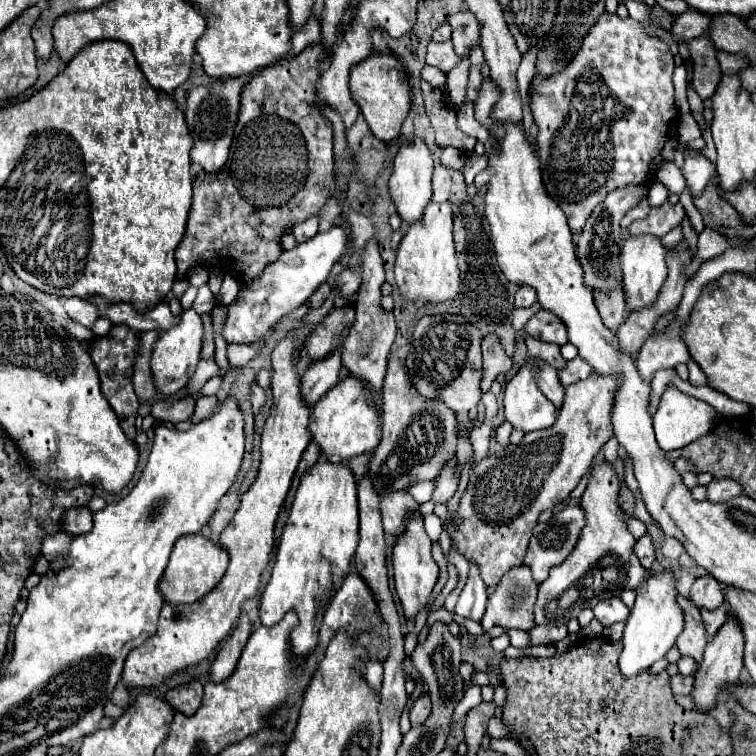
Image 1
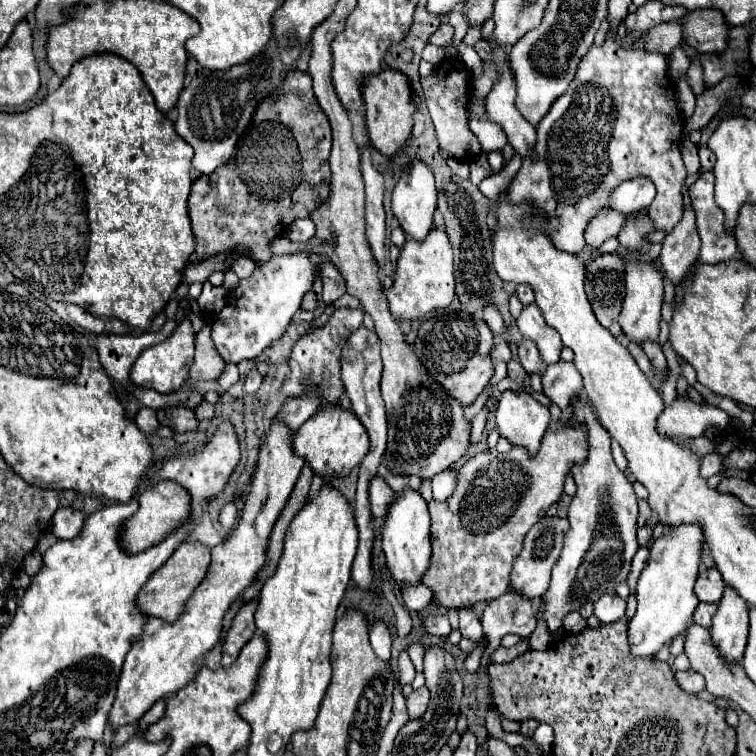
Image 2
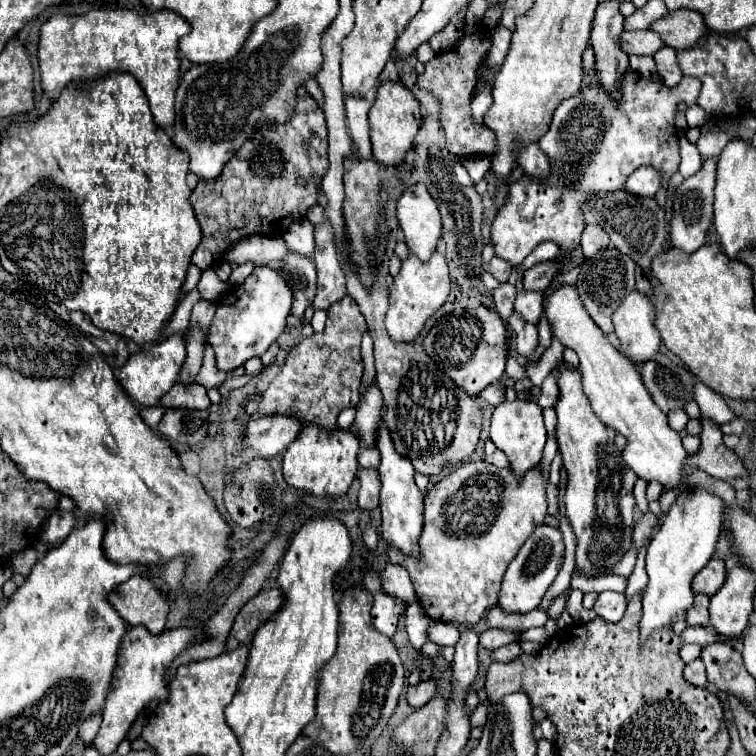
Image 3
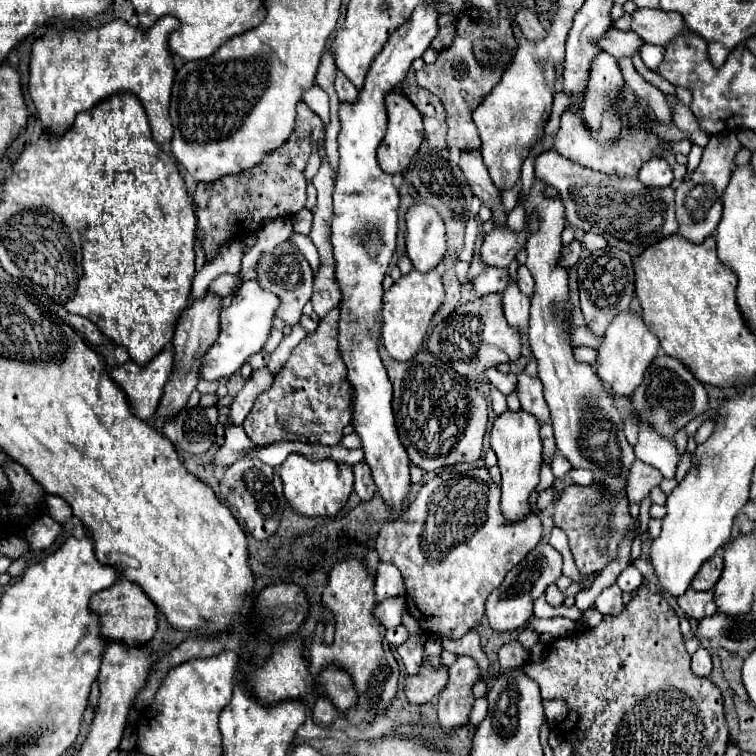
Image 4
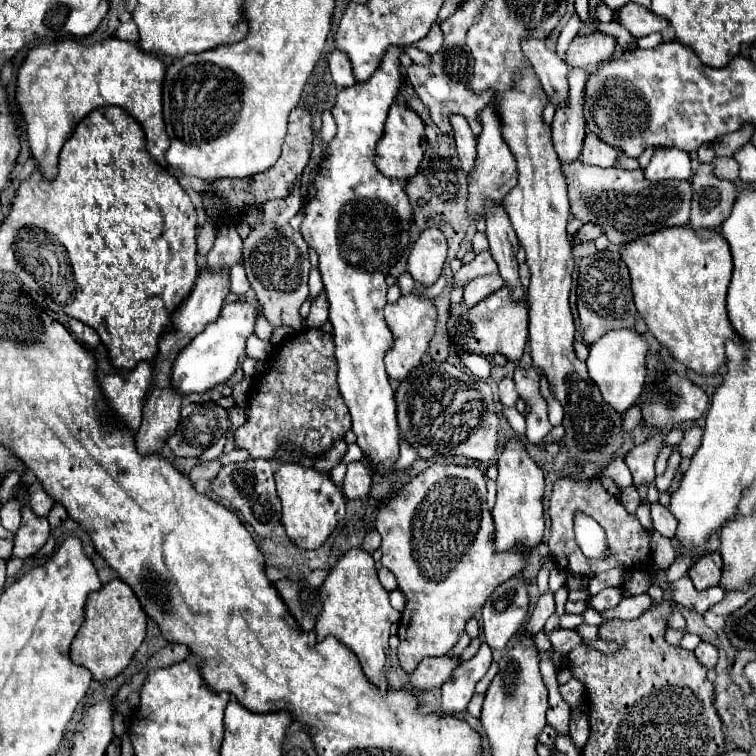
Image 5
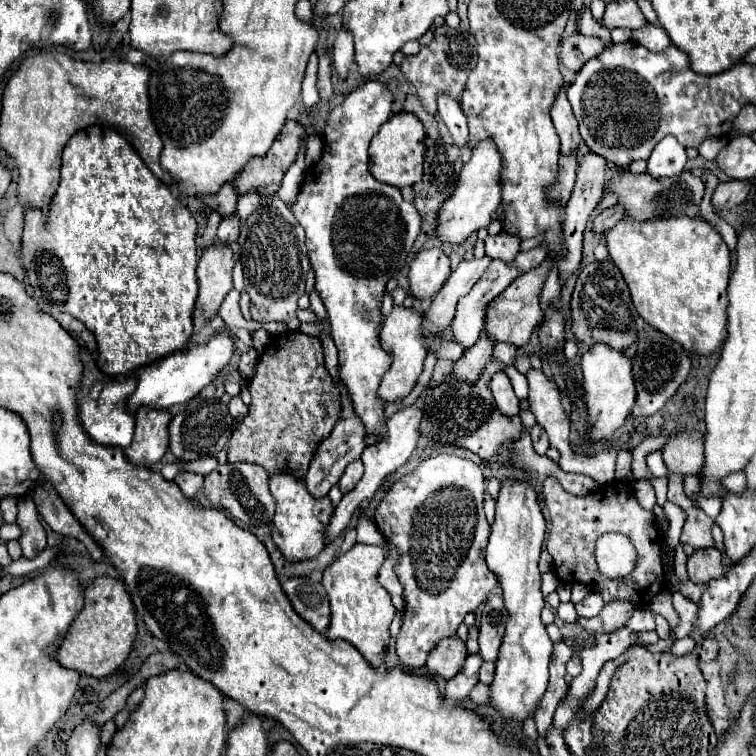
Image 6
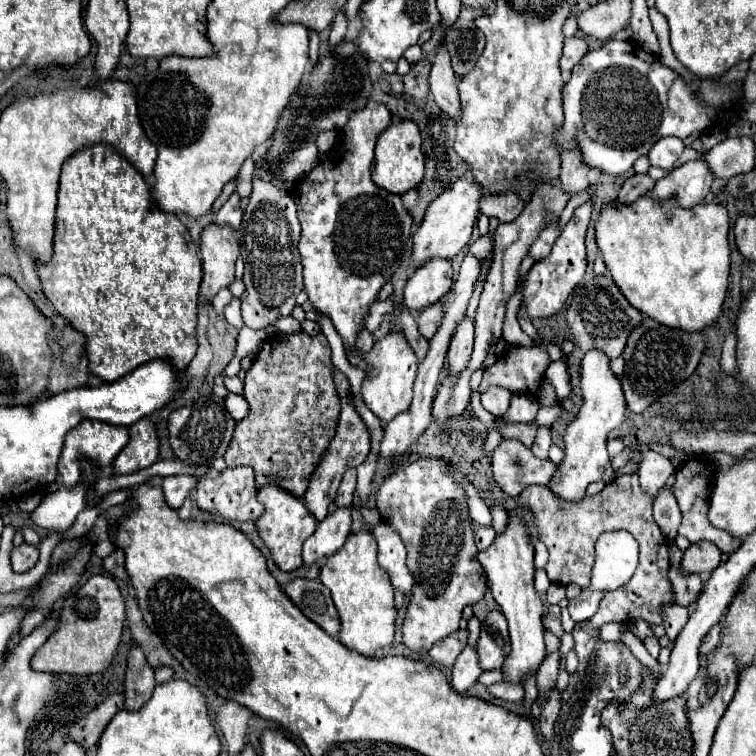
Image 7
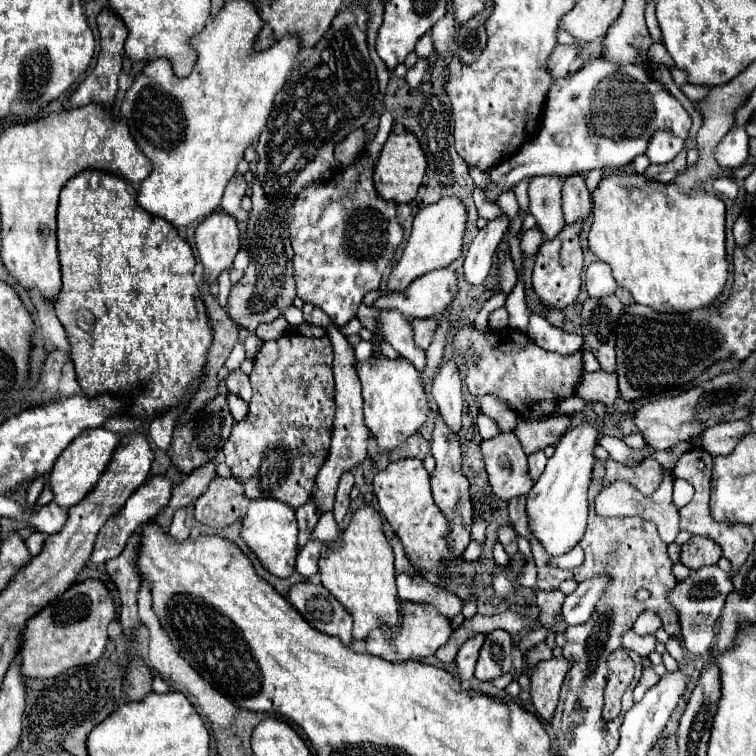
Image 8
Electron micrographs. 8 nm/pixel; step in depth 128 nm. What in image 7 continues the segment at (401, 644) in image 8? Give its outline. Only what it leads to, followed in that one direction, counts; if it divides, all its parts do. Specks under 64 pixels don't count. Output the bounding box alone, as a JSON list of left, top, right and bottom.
[376,458,486,656]

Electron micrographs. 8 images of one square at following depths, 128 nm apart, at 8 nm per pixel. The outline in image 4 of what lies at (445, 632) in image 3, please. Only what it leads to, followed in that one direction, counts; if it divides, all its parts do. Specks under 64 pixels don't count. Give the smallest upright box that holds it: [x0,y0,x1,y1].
[442,630,488,679]

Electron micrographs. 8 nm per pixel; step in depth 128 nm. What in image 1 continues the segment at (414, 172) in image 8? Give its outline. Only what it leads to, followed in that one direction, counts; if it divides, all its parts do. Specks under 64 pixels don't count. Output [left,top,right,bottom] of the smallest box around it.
[350,54,410,142]

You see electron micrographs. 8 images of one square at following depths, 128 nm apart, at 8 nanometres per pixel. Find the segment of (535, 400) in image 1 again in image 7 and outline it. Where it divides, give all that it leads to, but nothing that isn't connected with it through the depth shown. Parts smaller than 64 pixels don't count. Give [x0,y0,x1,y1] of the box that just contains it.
[476,516,546,684]

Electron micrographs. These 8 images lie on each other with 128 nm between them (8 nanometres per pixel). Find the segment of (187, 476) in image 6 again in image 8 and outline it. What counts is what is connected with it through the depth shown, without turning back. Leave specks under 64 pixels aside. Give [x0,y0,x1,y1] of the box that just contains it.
[90,476,172,564]

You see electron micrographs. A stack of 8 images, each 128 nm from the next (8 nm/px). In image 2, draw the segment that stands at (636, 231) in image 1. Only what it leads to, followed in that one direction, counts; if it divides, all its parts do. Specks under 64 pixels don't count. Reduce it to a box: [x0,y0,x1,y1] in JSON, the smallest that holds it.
[508,34,686,254]

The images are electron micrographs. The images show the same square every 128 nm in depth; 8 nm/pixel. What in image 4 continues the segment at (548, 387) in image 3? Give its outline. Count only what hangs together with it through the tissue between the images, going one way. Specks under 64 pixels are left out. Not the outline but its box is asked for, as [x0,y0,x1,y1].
[516,372,550,426]

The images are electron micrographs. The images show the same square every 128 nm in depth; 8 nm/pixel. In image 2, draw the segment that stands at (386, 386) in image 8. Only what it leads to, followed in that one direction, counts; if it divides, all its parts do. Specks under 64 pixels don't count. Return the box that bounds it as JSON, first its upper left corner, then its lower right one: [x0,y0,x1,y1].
[386,228,454,320]

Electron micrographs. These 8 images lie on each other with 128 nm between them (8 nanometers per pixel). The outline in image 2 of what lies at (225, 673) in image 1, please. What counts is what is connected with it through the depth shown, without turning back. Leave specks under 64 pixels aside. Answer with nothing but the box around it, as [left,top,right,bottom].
[222,596,258,666]

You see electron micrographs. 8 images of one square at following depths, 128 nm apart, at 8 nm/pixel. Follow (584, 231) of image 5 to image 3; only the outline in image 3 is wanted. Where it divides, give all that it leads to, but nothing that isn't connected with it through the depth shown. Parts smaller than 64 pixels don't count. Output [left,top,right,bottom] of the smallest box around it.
[524,260,556,292]

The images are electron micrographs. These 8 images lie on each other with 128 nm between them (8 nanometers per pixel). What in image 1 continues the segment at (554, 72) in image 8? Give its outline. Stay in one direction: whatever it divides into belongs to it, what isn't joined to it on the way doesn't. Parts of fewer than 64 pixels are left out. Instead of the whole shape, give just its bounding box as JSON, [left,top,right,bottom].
[670,10,710,44]

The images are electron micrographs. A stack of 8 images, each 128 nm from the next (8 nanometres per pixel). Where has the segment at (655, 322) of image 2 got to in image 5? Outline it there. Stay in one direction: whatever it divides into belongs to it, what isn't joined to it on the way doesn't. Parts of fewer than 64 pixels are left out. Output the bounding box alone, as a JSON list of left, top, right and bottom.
[586,328,648,414]

